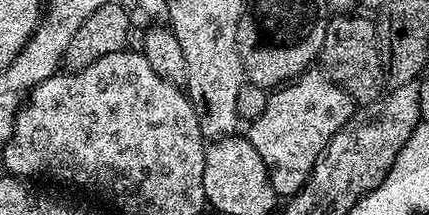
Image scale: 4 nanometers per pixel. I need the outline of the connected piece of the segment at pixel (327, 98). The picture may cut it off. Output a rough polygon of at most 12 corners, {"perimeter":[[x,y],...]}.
{"perimeter":[[322,70],[272,90],[249,138],[276,196],[357,110]]}

